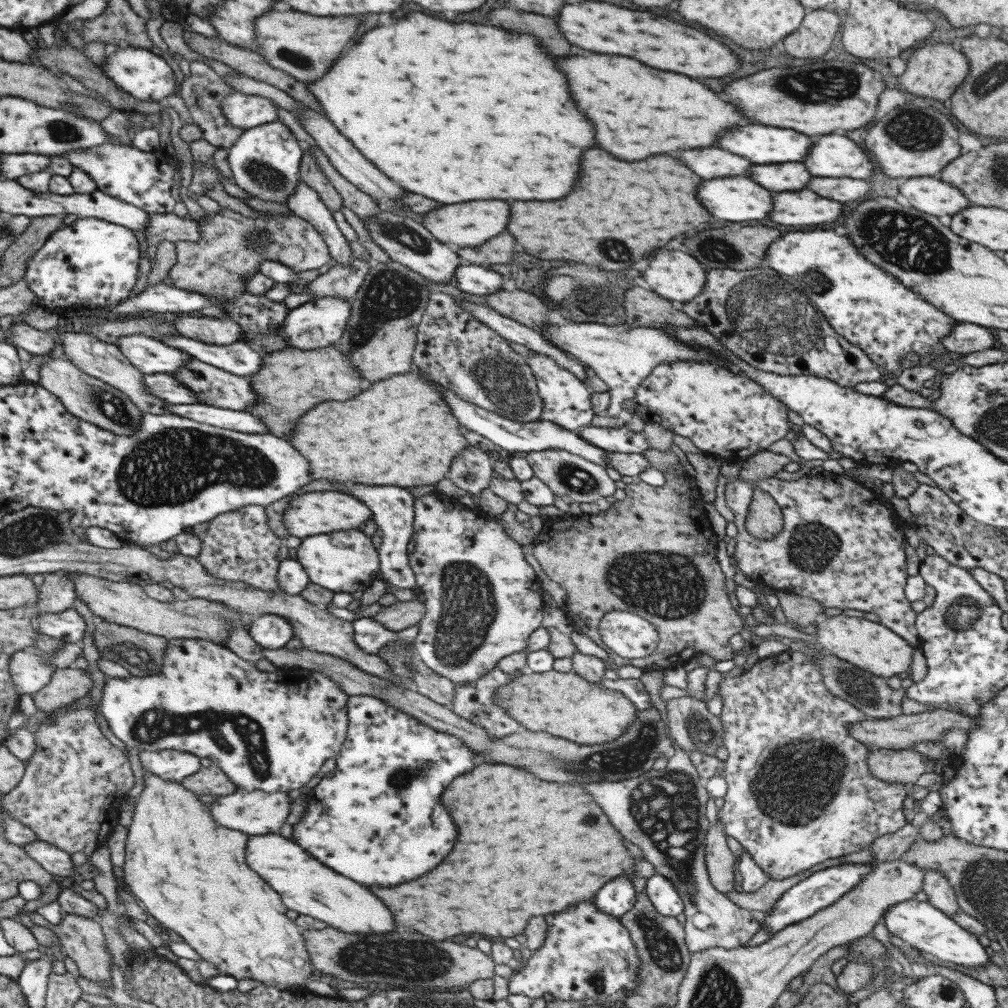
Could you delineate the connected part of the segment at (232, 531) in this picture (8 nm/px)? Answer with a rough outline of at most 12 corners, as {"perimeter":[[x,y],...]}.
{"perimeter":[[265,507],[220,514],[196,556],[216,579],[278,592],[284,540]]}

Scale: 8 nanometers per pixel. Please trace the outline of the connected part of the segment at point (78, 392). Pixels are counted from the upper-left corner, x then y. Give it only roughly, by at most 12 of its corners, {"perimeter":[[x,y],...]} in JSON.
{"perimeter":[[48,359],[38,383],[70,411],[132,436],[143,412],[121,390]]}

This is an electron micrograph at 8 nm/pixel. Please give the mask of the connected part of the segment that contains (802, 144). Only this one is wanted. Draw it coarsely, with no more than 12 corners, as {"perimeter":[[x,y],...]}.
{"perimeter":[[736,126],[718,148],[752,164],[804,162],[812,142],[794,130]]}

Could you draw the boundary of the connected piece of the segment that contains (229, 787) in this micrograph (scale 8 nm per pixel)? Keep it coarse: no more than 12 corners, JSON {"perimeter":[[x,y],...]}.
{"perimeter":[[216,765],[181,780],[200,795],[226,796],[238,790]]}

